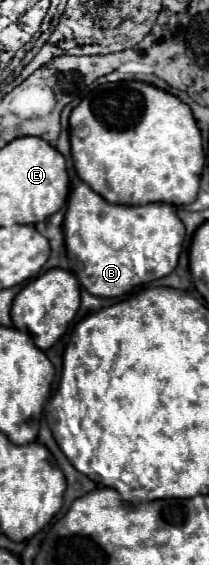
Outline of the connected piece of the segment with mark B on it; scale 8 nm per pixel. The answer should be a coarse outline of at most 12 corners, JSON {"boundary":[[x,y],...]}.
{"boundary":[[78,183],[70,271],[120,297],[174,271],[184,223],[168,203],[112,205]]}

